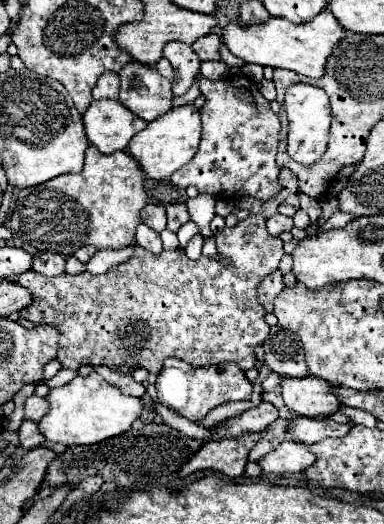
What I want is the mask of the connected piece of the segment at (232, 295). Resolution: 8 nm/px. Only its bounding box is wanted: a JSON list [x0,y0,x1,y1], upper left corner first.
[18,215,284,375]

